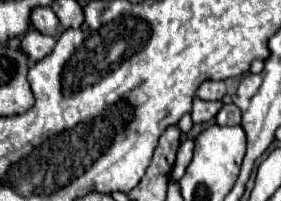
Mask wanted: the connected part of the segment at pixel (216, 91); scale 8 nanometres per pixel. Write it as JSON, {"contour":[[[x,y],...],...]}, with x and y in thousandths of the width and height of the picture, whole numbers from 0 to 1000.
{"contour":[[[737,398],[708,428],[701,478],[715,498],[786,498],[808,468],[808,428],[801,408],[765,408],[765,398]]]}

